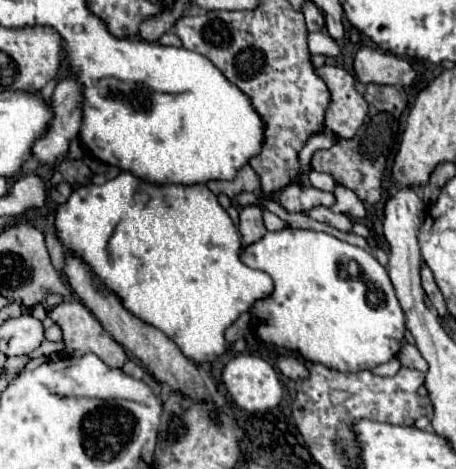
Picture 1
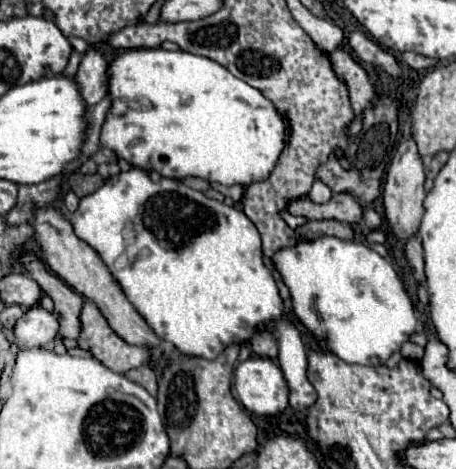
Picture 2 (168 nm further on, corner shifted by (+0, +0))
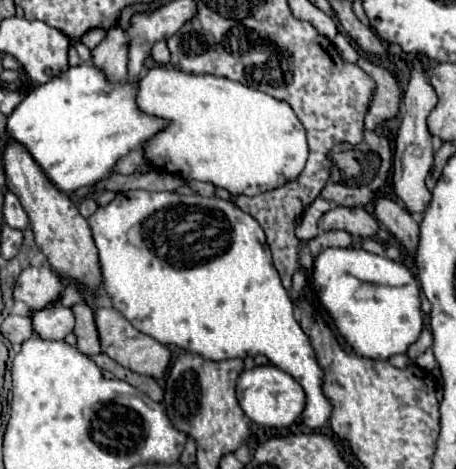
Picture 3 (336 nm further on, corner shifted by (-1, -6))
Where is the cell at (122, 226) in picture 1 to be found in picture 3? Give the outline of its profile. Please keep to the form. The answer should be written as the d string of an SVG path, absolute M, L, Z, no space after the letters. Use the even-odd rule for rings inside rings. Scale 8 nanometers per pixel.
M130 190L116 194L108 206L98 208L88 218L88 224L100 256L102 290L112 306L122 312L136 330L162 344L176 344L214 362L264 354L274 366L302 384L306 392L306 408L302 412L304 424L320 428L328 422L332 404L322 392L324 370L316 360L310 338L294 318L294 304L272 264L264 230L254 218L242 212L234 202L218 196L202 198L198 194L178 196L174 192ZM132 226L140 228L142 246L128 242L128 230Z

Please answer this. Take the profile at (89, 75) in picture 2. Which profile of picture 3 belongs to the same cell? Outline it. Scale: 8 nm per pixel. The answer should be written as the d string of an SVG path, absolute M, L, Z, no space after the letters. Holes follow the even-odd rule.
M120 24L106 30L104 40L92 50L92 64L104 70L108 80L120 82L128 74L128 36Z

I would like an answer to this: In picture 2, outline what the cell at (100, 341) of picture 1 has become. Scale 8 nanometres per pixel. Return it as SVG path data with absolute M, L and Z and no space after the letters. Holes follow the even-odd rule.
M85 302L81 310L81 334L77 338L81 350L87 350L113 372L127 372L149 360L149 350L123 342L101 316L93 302Z

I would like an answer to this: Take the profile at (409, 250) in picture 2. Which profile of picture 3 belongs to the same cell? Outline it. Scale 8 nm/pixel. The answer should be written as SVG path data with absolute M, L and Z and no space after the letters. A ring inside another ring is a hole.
M378 198L374 202L374 216L396 236L396 240L414 256L418 244L418 222L406 208L390 198Z

